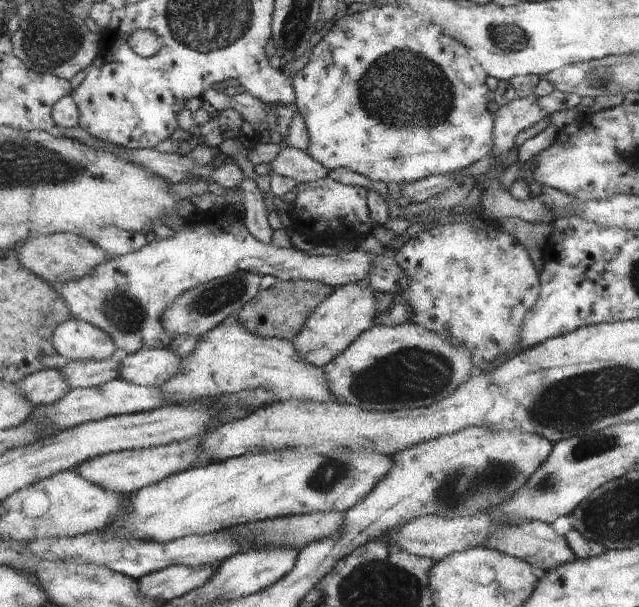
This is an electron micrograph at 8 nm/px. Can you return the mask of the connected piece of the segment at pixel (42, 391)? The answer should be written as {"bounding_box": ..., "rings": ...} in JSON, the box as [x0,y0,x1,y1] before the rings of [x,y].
{"bounding_box":[17,369,71,408],"rings":[[[45,369],[27,375],[17,384],[21,394],[35,408],[55,403],[71,389],[64,374],[58,369]]]}

